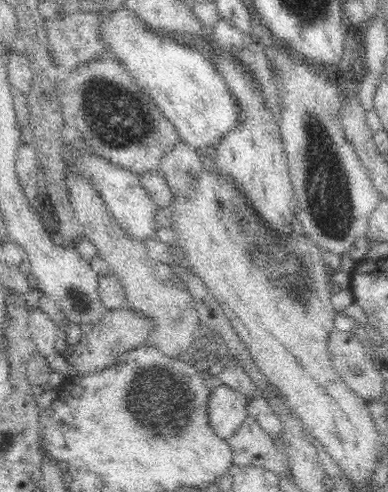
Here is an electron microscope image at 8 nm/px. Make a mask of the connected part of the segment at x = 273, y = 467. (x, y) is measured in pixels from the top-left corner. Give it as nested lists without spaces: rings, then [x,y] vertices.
[[[247,416],[233,438],[226,441],[231,448],[231,462],[237,464],[237,469],[252,467],[279,472],[288,464],[285,453],[279,452],[253,417]]]

